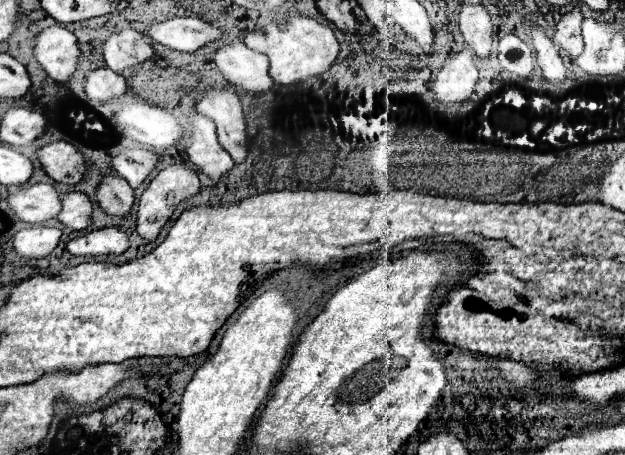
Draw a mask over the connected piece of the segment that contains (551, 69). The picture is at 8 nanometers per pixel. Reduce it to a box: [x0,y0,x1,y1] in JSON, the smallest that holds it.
[532,26,566,84]

